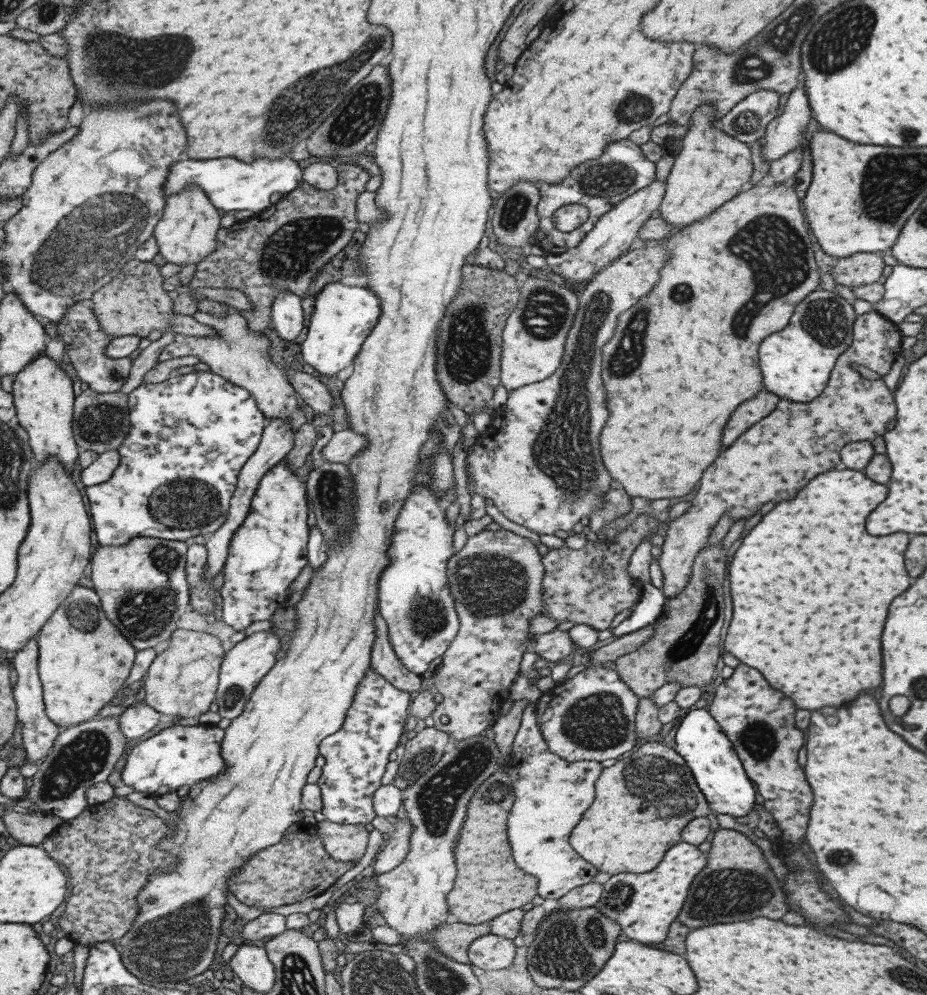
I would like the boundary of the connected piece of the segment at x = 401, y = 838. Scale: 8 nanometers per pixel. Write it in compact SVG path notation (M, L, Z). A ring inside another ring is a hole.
M403 816L396 822L395 827L394 833L389 835L388 840L383 845L384 849L374 862L372 873L379 875L398 867L408 854L412 822Z

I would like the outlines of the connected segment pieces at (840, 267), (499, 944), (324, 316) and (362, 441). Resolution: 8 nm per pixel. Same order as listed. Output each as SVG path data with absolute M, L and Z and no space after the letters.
M856 253L838 259L832 270L836 284L849 288L878 283L884 272L884 261L879 253Z
M494 933L476 938L469 946L469 963L482 970L505 969L513 963L518 948L510 938Z
M340 282L326 284L314 304L310 324L304 334L302 356L321 374L335 377L340 370L353 364L362 344L372 333L380 317L380 300L364 286L344 286Z
M352 429L334 432L330 441L322 449L326 461L348 463L367 447L367 438Z

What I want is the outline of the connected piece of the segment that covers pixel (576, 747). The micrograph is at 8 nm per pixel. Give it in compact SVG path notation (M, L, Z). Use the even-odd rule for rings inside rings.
M588 666L573 678L547 690L535 702L535 713L546 747L552 753L569 762L588 760L601 763L604 760L618 759L621 754L630 752L639 745L635 731L635 714L640 701L640 697L622 682L621 676L615 670Z

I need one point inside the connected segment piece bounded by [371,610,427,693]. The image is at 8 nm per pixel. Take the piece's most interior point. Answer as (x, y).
(384, 661)

